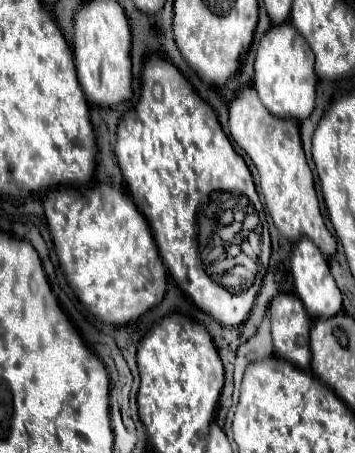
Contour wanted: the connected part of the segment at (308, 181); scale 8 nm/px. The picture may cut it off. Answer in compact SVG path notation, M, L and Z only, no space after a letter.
M246 86L230 102L230 134L258 170L260 188L278 232L290 242L310 238L326 258L332 258L336 254L336 240L320 216L314 178L302 150L298 124L290 118L272 118L260 98L256 98L256 90Z

